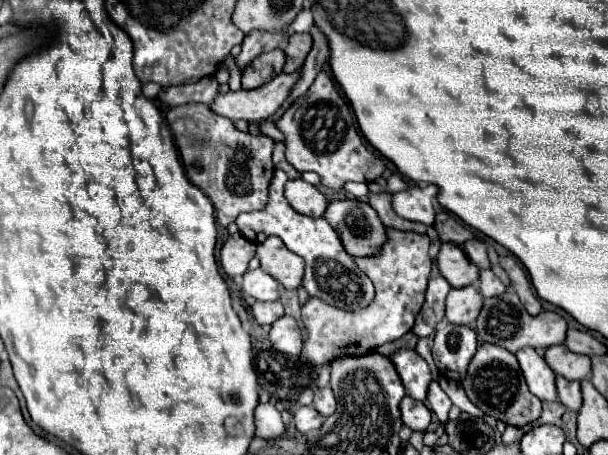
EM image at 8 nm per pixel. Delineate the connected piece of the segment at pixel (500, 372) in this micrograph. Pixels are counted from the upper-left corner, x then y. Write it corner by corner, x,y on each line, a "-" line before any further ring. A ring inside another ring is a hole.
484,342
478,348
478,352
474,354
474,358
468,366
468,376
462,386
468,394
468,398
484,414
488,414
496,420
502,420
510,426
526,426
526,424
532,424
540,418
542,402
532,392
528,392
528,386
524,382
518,360
512,352
506,352
506,348
498,348
494,344

